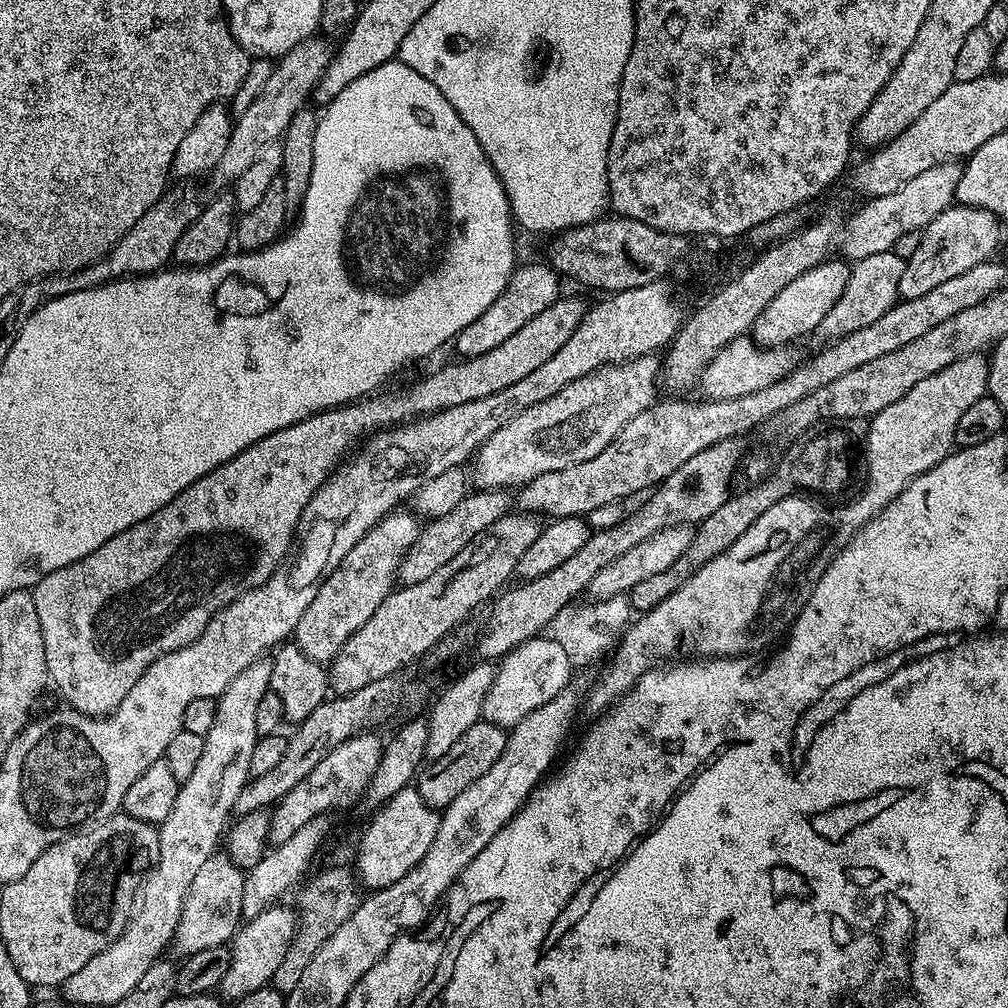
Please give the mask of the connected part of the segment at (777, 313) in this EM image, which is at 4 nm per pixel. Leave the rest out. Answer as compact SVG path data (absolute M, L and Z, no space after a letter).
M829 258L818 266L806 270L806 274L798 274L794 282L790 282L777 294L758 314L750 333L757 344L765 348L782 348L792 341L800 340L803 336L815 333L819 329L822 318L830 314L830 308L838 298L842 298L842 290L846 290L846 284L852 273L851 267L843 259Z

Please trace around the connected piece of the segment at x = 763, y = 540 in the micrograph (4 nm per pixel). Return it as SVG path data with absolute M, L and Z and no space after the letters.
M977 354L958 362L950 362L946 370L938 370L938 374L922 378L922 382L918 382L918 386L914 386L910 394L902 394L902 398L898 398L894 406L886 406L886 410L871 417L869 424L872 425L868 428L868 485L864 489L861 487L851 497L852 501L849 499L829 507L827 503L817 502L812 498L787 496L785 500L774 502L774 506L763 512L754 526L750 526L750 530L739 536L725 552L706 562L706 566L699 568L681 588L674 590L674 594L670 594L662 602L658 602L658 606L629 624L615 645L616 657L609 662L608 669L601 674L592 693L589 696L587 693L586 708L596 712L595 714L611 708L625 692L634 687L644 672L657 662L672 658L667 656L674 655L680 644L684 648L693 648L697 652L695 655L700 658L744 658L752 654L748 652L762 651L767 644L775 645L791 629L792 623L806 606L818 578L822 578L833 558L890 501L898 498L900 491L911 480L942 462L953 451L958 418L962 418L967 408L974 406L974 402L978 402L978 398L985 396L988 391L988 361L987 355Z

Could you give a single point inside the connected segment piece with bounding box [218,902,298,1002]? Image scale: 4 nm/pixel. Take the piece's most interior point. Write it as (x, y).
(260, 943)

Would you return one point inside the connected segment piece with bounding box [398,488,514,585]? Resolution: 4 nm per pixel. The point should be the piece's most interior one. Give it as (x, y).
(472, 517)

